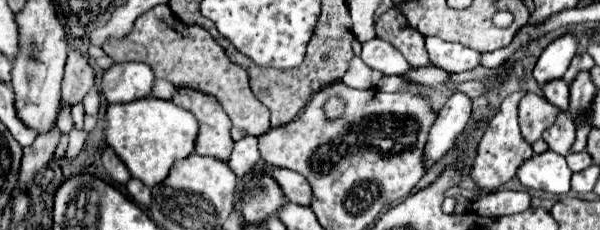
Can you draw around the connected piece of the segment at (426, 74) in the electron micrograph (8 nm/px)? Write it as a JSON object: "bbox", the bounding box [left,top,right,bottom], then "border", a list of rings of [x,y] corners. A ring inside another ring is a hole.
{"bbox":[405,66,449,82],"border":[[[429,66],[429,68],[417,68],[417,70],[411,70],[405,74],[409,80],[415,80],[415,82],[449,82],[449,74],[447,72],[441,72],[439,68],[435,66]]]}

